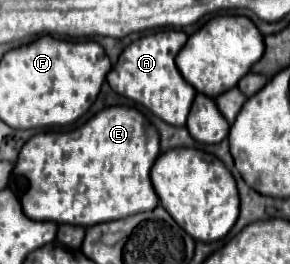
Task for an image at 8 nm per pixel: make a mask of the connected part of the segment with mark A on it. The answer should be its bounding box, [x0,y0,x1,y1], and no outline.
[108,31,196,125]

